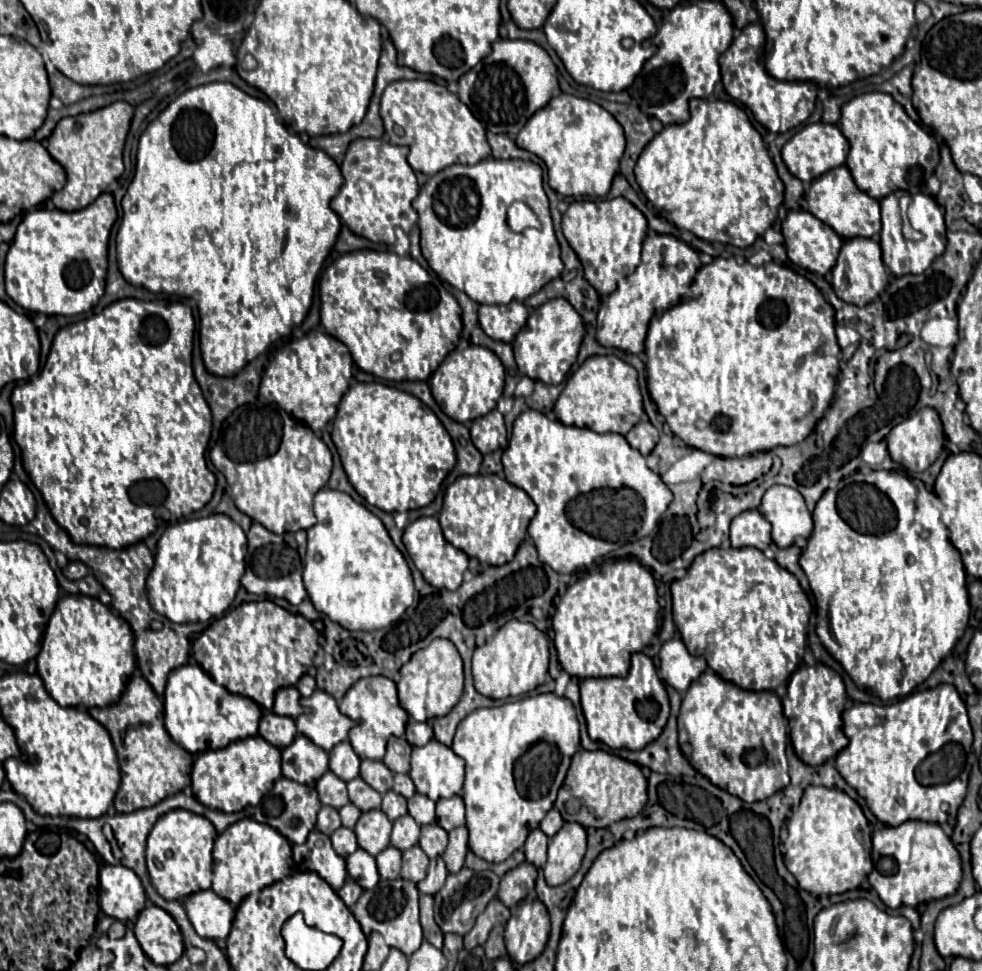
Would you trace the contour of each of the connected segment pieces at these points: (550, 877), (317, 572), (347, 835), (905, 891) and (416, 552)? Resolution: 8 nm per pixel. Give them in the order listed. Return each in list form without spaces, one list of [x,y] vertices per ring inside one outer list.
[[[564,823],[548,843],[544,877],[548,885],[566,883],[582,863],[586,853],[586,829],[580,823]]]
[[[324,487],[314,497],[318,523],[307,533],[304,587],[314,607],[352,631],[376,631],[400,619],[412,605],[410,567],[392,543],[384,523],[348,493]]]
[[[340,827],[332,833],[332,847],[340,857],[348,857],[352,851],[358,849],[358,841],[352,829],[348,827]]]
[[[904,821],[898,827],[884,827],[872,835],[874,871],[868,875],[870,885],[890,907],[916,907],[922,901],[952,895],[962,879],[960,855],[940,825],[928,821]]]
[[[420,517],[416,521],[412,521],[402,535],[402,541],[406,545],[406,551],[410,555],[410,559],[414,561],[414,565],[420,569],[420,573],[424,575],[424,579],[428,583],[432,583],[432,587],[438,589],[458,589],[462,583],[462,575],[468,569],[468,555],[456,547],[452,547],[440,529],[440,523],[436,517]]]

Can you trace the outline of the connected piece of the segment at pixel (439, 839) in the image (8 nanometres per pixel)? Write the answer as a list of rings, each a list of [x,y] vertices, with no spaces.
[[[438,823],[422,825],[422,835],[420,835],[418,845],[424,849],[424,853],[428,857],[442,855],[444,849],[446,849],[446,841],[448,841],[448,833]]]

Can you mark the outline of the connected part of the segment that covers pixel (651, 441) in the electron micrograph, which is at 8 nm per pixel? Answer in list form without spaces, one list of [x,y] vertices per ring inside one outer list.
[[[640,421],[626,433],[626,441],[646,457],[658,443],[658,431],[650,421]]]

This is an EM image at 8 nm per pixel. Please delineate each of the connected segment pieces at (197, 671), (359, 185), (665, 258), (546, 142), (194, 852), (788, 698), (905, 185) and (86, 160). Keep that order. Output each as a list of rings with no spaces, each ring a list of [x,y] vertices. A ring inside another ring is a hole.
[[[180,665],[168,675],[164,693],[164,723],[170,737],[190,753],[220,749],[236,739],[258,733],[262,709],[244,695],[216,685],[200,665]]]
[[[354,139],[350,143],[340,167],[344,185],[330,201],[330,207],[352,233],[374,243],[392,245],[397,228],[409,233],[414,227],[418,213],[412,207],[412,199],[418,195],[418,181],[406,155],[408,147],[392,145],[386,139]]]
[[[650,233],[642,245],[642,263],[634,273],[618,283],[618,289],[609,295],[597,313],[596,339],[604,347],[616,347],[630,353],[644,349],[646,329],[656,311],[666,311],[680,303],[688,293],[688,283],[700,267],[700,255],[674,235]]]
[[[560,93],[528,119],[516,137],[516,145],[536,153],[548,165],[548,181],[556,193],[602,197],[618,173],[620,155],[624,153],[624,131],[598,103]]]
[[[172,809],[164,813],[148,835],[146,861],[152,885],[164,899],[182,899],[212,885],[212,847],[216,839],[214,825],[186,809]]]
[[[822,663],[814,666],[802,665],[790,675],[782,707],[790,725],[794,751],[804,763],[822,765],[828,759],[834,759],[848,745],[842,720],[845,703],[846,689],[842,677],[830,667]]]
[[[872,91],[850,99],[842,105],[840,129],[850,143],[846,167],[856,185],[874,199],[882,199],[896,189],[904,189],[912,195],[920,193],[940,161],[936,137],[920,123],[912,121],[904,107],[888,93]]]
[[[114,101],[90,113],[80,113],[76,117],[64,117],[58,121],[56,129],[48,137],[48,153],[64,167],[66,185],[52,195],[52,203],[62,211],[78,211],[90,205],[100,193],[108,189],[124,173],[122,149],[134,107],[126,101]]]

